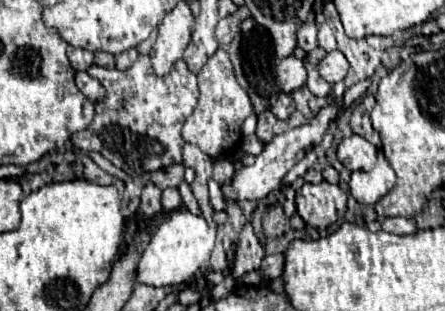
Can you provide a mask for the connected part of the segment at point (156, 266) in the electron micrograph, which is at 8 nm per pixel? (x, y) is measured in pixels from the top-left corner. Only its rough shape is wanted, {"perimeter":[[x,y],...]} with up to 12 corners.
{"perimeter":[[175,212],[137,264],[147,286],[175,286],[209,264],[215,230]]}

